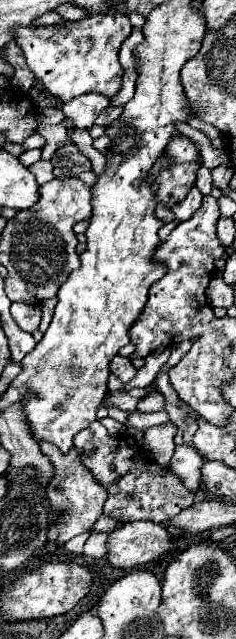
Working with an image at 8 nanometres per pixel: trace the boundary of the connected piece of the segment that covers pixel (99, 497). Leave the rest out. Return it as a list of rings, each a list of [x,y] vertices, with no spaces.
[[[40,442],[40,450],[54,464],[54,478],[48,484],[46,494],[50,498],[50,504],[58,512],[58,522],[54,526],[58,530],[58,542],[66,544],[70,538],[74,538],[82,532],[88,532],[90,526],[102,516],[102,506],[108,498],[108,492],[106,492],[106,488],[100,486],[100,482],[94,478],[94,474],[82,464],[82,452],[78,448],[70,448],[68,454],[62,454],[54,444]]]

